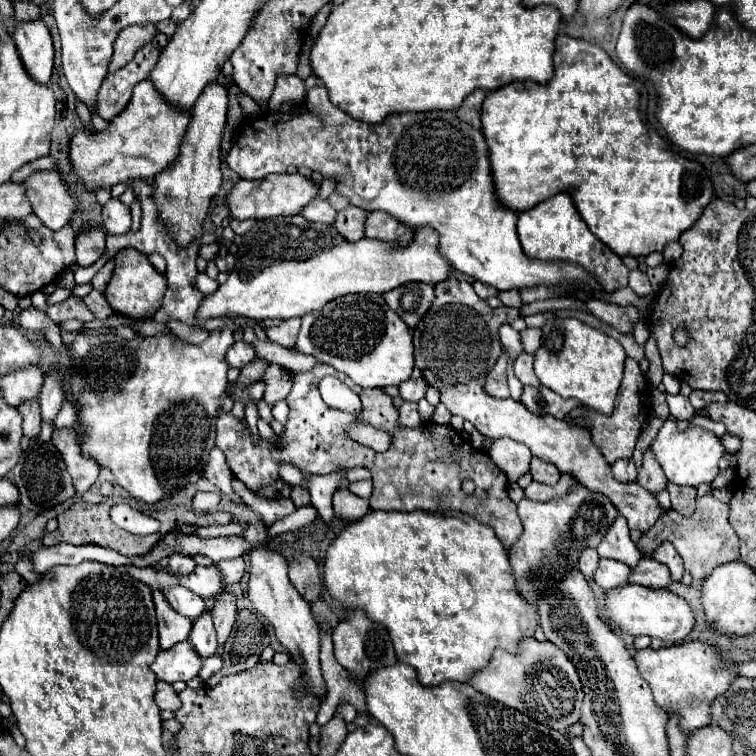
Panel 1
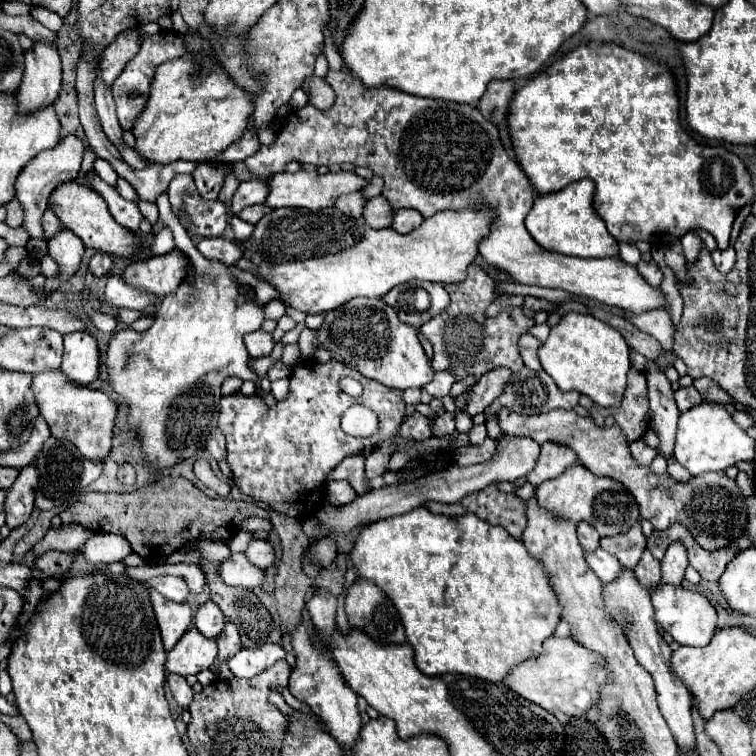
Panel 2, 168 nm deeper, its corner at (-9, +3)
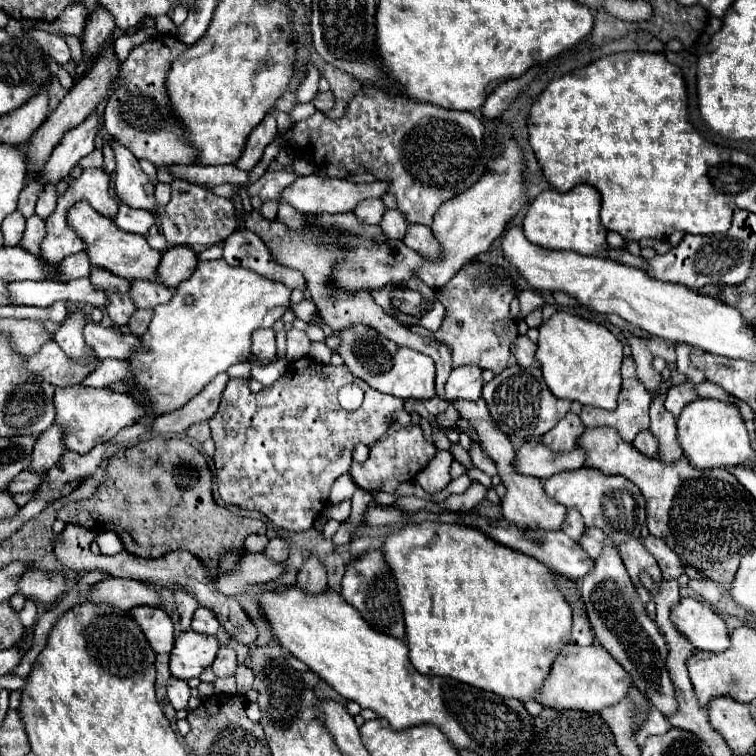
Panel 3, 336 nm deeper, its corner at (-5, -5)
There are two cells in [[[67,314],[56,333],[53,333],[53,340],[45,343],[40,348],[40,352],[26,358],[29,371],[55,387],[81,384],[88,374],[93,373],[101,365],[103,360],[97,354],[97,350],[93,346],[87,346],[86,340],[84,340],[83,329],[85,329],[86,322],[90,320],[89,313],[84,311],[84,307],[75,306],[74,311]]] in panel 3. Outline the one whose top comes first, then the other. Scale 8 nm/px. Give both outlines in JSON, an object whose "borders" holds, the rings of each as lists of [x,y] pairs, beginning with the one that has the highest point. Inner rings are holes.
{"borders":[[[[75,306],[74,311],[67,314],[56,333],[53,333],[53,340],[72,360],[86,363],[88,361],[87,343],[84,340],[83,329],[86,322],[90,320],[89,313],[84,311],[84,307]]],[[[48,341],[40,348],[40,352],[27,356],[29,371],[37,374],[43,381],[55,387],[70,387],[81,384],[88,374],[93,373],[101,365],[103,358],[97,354],[93,346],[86,346],[88,361],[81,362],[68,357],[58,343]]]]}

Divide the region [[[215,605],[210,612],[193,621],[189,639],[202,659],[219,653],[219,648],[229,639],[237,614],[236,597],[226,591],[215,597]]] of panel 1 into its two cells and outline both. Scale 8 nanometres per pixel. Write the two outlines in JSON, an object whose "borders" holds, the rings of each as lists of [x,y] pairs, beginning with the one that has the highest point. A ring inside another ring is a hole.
{"borders":[[[[226,591],[220,592],[215,597],[215,605],[210,610],[216,630],[218,647],[225,645],[229,639],[237,614],[236,597],[234,594]]],[[[204,612],[204,615],[193,621],[188,641],[202,659],[219,653],[216,630],[210,612]]]]}

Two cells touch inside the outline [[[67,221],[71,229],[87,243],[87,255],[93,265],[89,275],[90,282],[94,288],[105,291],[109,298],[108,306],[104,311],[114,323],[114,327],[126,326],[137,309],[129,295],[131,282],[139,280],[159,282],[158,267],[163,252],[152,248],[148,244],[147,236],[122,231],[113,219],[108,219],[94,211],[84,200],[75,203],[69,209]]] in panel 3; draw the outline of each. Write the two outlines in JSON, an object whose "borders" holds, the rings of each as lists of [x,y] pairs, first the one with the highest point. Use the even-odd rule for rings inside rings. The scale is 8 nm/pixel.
{"borders":[[[[82,200],[69,209],[67,221],[71,229],[87,243],[87,255],[93,266],[102,267],[130,282],[145,280],[159,282],[158,267],[163,252],[148,244],[147,236],[122,231],[113,219],[102,216]]],[[[93,266],[89,278],[94,288],[107,293],[109,303],[104,311],[114,323],[114,327],[126,326],[137,309],[129,295],[131,282],[96,266]]]]}

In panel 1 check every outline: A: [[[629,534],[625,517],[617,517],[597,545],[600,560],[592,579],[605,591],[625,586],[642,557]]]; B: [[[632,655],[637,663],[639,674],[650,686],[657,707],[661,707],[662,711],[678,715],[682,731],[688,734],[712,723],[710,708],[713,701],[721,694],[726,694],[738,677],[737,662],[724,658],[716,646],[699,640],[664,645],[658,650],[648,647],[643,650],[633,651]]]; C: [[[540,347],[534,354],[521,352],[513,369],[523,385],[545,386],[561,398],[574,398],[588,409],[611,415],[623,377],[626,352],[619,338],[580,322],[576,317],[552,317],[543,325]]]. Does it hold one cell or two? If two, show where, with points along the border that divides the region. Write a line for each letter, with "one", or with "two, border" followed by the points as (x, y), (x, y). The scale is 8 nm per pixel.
A: two, border (600, 558), (609, 557), (621, 561), (631, 569)
B: one
C: two, border (534, 354), (533, 370), (540, 384)

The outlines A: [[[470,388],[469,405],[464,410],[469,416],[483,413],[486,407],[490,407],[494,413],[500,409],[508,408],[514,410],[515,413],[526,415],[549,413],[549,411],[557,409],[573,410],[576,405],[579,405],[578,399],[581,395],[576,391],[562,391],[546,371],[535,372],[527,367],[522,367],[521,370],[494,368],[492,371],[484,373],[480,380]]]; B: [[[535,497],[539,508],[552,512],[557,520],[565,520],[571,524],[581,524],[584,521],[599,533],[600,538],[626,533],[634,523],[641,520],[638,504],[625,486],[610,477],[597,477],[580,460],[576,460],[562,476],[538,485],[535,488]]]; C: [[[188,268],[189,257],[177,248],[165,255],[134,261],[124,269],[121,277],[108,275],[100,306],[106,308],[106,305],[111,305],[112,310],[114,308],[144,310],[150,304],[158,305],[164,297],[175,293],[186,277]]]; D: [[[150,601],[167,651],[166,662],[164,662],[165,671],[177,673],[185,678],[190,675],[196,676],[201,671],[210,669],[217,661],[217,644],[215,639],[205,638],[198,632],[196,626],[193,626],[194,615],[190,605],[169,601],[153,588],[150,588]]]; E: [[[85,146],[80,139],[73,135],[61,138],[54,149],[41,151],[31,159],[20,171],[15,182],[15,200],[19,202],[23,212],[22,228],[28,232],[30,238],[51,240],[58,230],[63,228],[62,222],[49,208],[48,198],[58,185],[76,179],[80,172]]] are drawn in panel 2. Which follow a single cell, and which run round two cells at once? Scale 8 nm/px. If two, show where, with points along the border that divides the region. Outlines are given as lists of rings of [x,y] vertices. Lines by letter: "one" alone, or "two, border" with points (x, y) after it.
A: two, border (514, 370), (503, 391), (490, 406)
B: one
C: two, border (121, 277), (125, 284), (143, 292), (150, 292), (159, 301)
D: two, border (193, 627), (179, 640), (167, 652)
E: two, border (49, 208), (44, 212), (41, 221), (45, 238)

